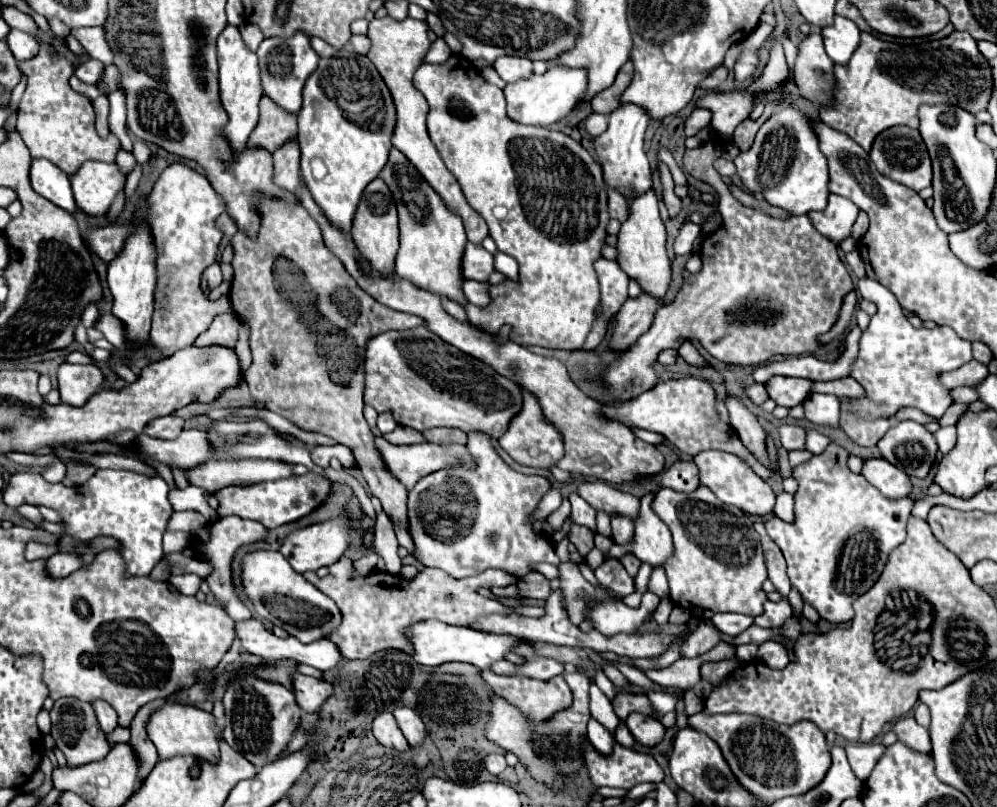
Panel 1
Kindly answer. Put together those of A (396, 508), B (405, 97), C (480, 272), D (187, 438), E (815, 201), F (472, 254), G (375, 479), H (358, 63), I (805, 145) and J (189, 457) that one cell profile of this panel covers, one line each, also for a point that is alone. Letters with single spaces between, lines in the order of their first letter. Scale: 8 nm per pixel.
A G
B
C F
D J
E I
H

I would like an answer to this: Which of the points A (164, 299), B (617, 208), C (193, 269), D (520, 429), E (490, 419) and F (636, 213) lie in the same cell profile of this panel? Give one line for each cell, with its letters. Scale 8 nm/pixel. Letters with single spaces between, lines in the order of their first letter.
A C
B
D
E
F

